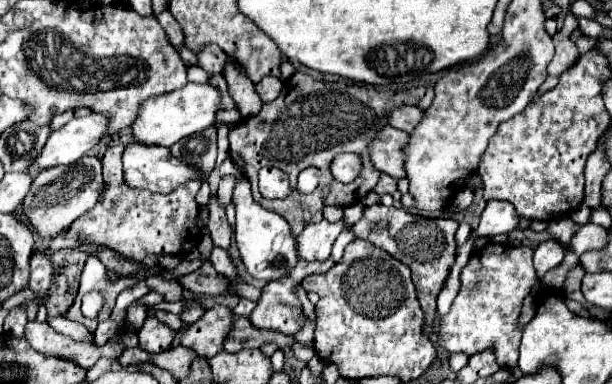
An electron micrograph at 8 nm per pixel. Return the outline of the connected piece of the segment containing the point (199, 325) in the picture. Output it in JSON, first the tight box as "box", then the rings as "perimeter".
{"box":[179,306,231,358],"perimeter":[[[213,306],[179,334],[179,344],[193,350],[197,356],[211,358],[223,350],[223,340],[229,330],[231,310],[225,306]]]}

